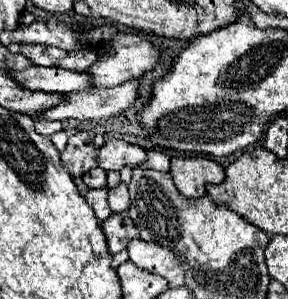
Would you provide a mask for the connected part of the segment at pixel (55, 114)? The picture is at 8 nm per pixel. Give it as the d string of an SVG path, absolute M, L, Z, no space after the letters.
M136 79L110 89L90 87L70 93L54 109L44 109L40 113L32 113L30 117L34 121L64 121L64 119L86 121L86 119L112 117L116 113L122 113L134 103L136 91L138 91Z

